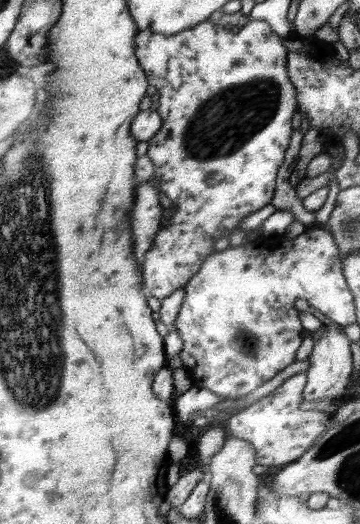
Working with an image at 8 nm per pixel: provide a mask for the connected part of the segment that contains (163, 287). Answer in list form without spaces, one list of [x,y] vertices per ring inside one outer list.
[[[207,20],[198,23],[195,27],[179,31],[175,34],[158,34],[150,30],[139,31],[134,39],[134,53],[138,58],[140,67],[146,74],[149,85],[157,88],[160,94],[158,101],[160,106],[157,112],[162,118],[162,127],[158,133],[150,139],[147,156],[154,164],[154,178],[149,181],[152,187],[158,191],[164,192],[173,203],[174,213],[168,219],[168,226],[158,229],[154,242],[150,250],[146,251],[144,264],[142,264],[143,287],[148,296],[157,297],[159,300],[168,297],[178,288],[184,287],[188,280],[199,270],[202,262],[208,255],[214,252],[213,242],[218,237],[229,237],[229,234],[238,230],[238,225],[244,217],[262,209],[265,205],[270,204],[274,195],[276,173],[285,158],[284,153],[288,149],[291,137],[291,121],[294,113],[297,112],[298,103],[296,101],[296,89],[290,81],[288,71],[286,71],[286,45],[281,37],[278,37],[269,27],[268,23],[251,20],[241,28],[234,30],[225,29],[222,25],[214,25]]]

